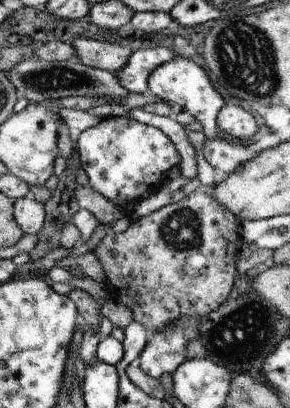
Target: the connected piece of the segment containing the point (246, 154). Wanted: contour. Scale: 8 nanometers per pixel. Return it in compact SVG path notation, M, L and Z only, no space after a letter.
M218 137L215 141L206 139L203 149L203 155L214 168L220 168L226 175L235 172L237 167L245 161L251 160L259 153L246 151L246 147L250 145L250 141L244 146L233 145Z

